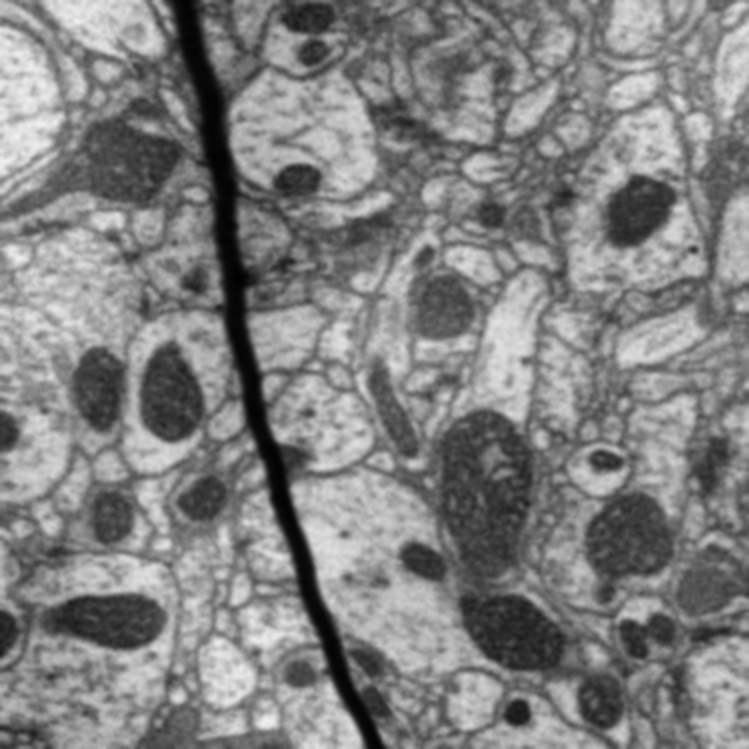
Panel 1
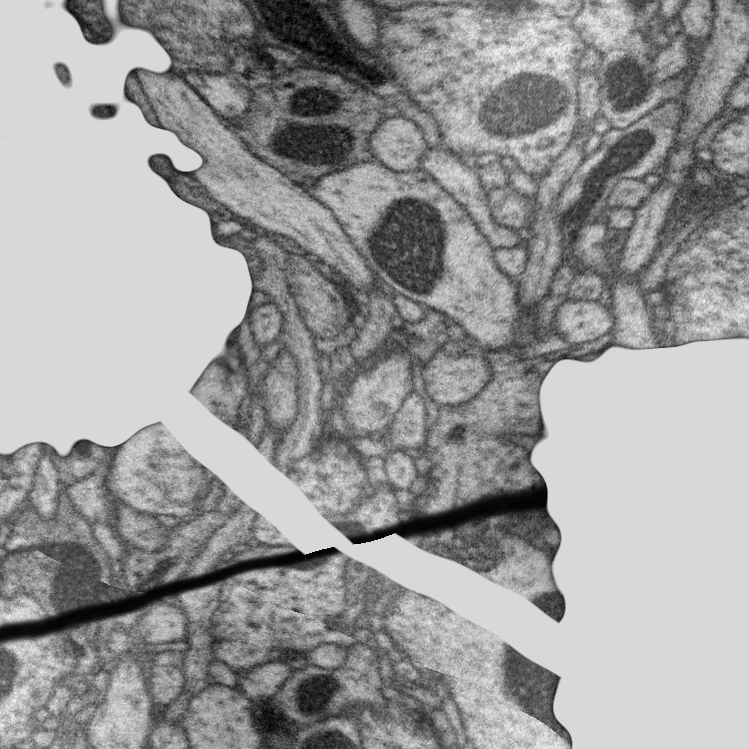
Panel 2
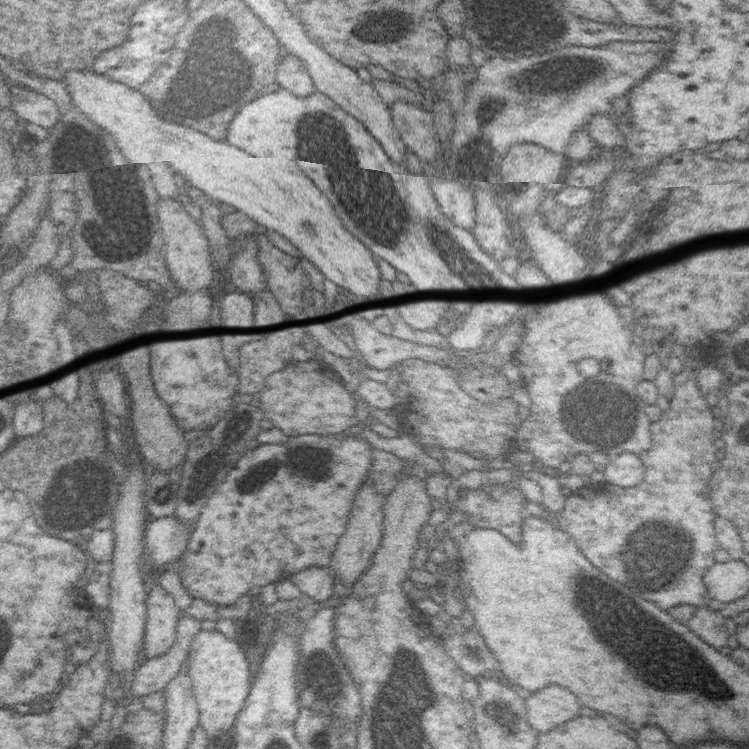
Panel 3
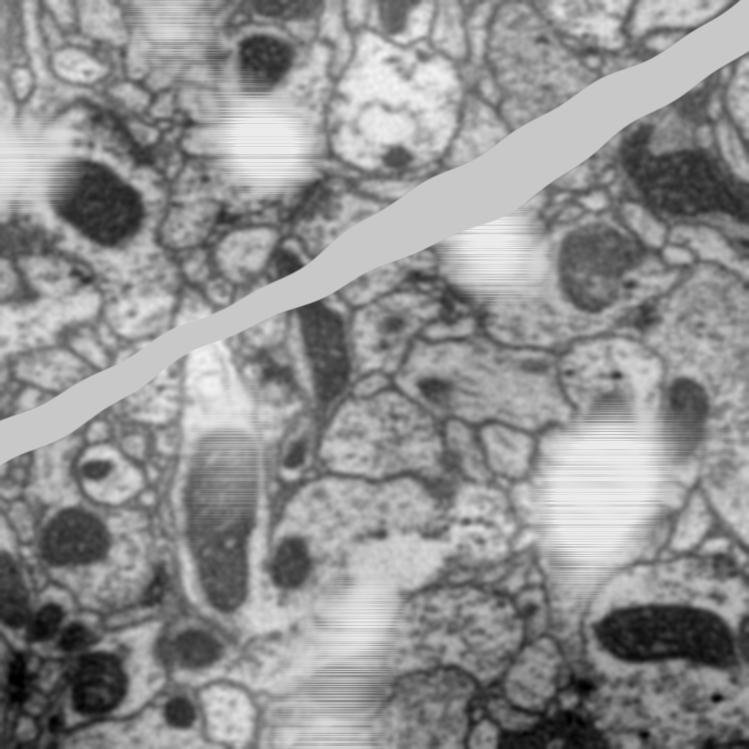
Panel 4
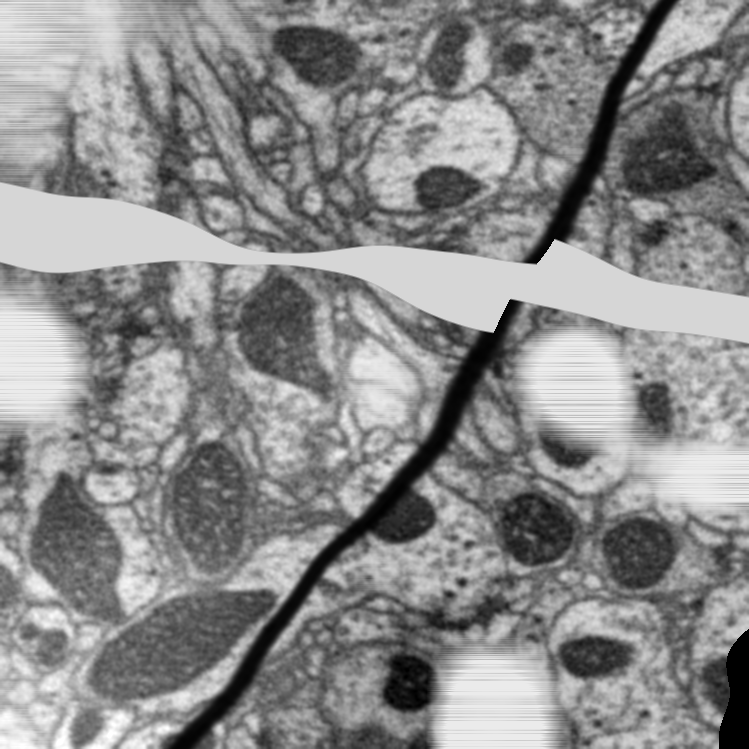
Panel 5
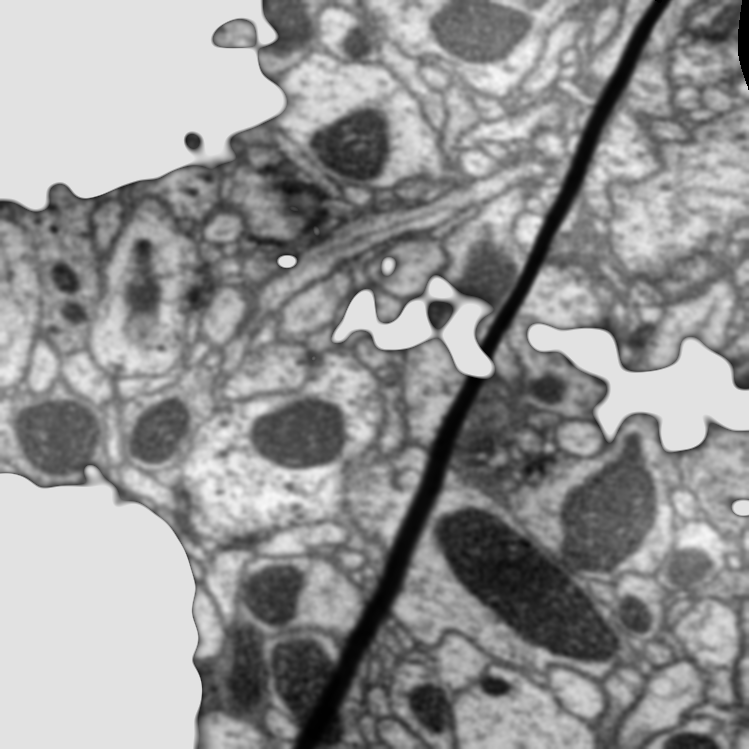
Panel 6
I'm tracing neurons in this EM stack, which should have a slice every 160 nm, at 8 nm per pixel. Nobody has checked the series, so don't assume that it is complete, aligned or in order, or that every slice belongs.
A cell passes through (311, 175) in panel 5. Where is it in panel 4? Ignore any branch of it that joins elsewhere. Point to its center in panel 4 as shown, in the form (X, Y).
(316, 340)

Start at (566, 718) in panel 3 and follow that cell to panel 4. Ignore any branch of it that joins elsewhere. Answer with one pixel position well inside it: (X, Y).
(230, 718)

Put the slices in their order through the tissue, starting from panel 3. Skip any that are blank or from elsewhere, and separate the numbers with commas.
3, 2, 6, 5, 1, 4

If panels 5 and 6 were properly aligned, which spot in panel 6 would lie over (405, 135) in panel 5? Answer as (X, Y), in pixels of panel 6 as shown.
(395, 99)

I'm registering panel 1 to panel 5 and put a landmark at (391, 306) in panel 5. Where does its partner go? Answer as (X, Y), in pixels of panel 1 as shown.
(337, 254)

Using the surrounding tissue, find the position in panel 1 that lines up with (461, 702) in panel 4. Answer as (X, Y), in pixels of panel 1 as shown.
(298, 700)

